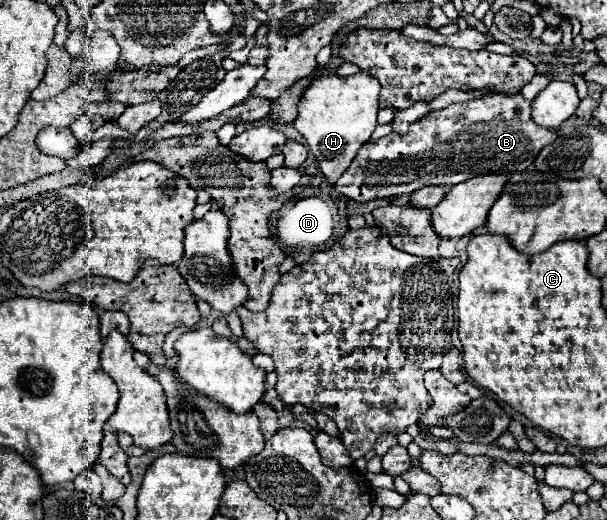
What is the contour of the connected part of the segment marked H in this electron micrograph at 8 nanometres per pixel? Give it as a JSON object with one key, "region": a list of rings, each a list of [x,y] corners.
{"region":[[[355,73],[349,77],[341,75],[319,75],[309,91],[303,93],[299,101],[299,115],[293,121],[297,131],[305,137],[305,143],[315,157],[319,171],[329,183],[335,183],[341,173],[351,165],[361,145],[371,139],[371,133],[377,125],[379,109],[379,91],[381,83],[369,73]]]}

